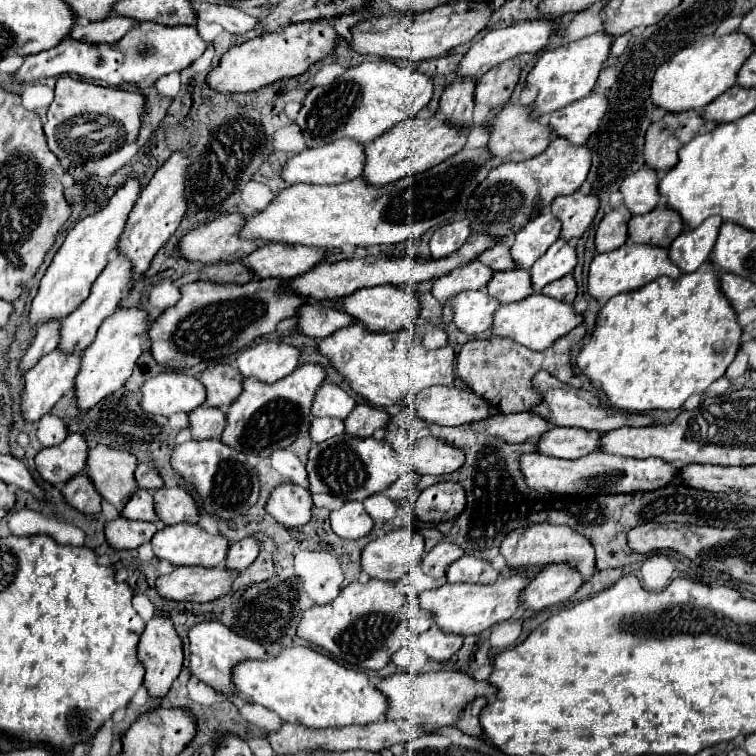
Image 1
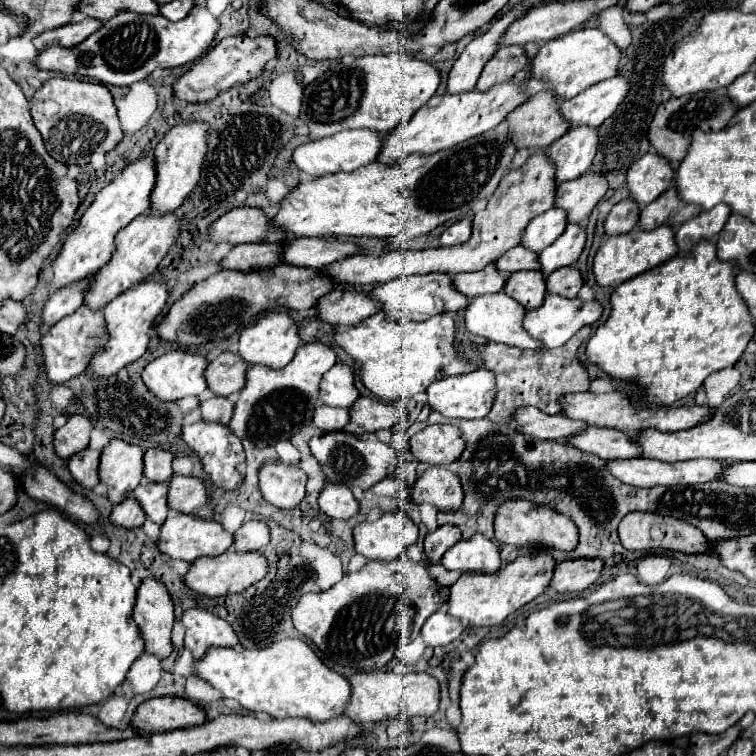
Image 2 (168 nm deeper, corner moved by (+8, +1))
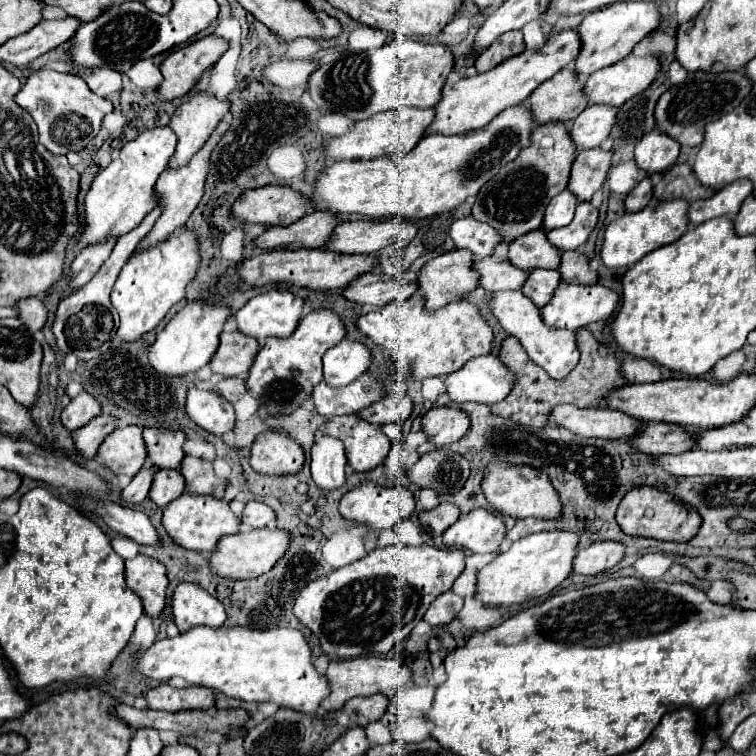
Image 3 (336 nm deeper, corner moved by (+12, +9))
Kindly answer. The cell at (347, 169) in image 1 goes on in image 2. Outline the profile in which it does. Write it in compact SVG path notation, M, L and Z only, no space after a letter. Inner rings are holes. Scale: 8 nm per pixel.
M344 130L308 144L302 144L294 150L294 162L300 168L300 172L308 176L326 176L326 174L336 174L336 172L354 172L360 166L372 164L382 148L382 132L374 130Z

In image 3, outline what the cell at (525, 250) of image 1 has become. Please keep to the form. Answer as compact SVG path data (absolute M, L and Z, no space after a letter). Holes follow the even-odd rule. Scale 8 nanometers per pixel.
M568 190L560 192L558 196L554 196L550 200L540 228L544 232L550 232L552 228L562 228L562 226L570 224L574 218L574 210L576 210L576 196L570 194Z

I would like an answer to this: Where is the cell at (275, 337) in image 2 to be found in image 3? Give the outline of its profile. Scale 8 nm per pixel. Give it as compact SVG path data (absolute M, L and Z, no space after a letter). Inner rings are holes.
M286 288L258 294L236 312L238 330L258 342L264 342L264 338L288 338L298 326L302 304L302 298Z

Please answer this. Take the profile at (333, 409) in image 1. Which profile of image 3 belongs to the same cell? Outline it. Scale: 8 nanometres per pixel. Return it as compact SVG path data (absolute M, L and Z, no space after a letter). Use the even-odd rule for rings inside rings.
M342 340L324 354L324 382L338 388L366 372L370 366L370 350L360 342Z

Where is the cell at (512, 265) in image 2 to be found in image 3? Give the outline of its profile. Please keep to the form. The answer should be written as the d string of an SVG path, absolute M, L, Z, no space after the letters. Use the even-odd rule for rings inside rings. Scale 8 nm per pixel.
M532 230L508 246L508 260L512 260L512 264L524 272L532 268L554 270L560 264L560 252L546 240L542 230Z

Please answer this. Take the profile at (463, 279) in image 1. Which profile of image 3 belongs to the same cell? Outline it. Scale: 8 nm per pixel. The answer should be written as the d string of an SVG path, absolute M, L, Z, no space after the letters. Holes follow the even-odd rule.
M488 256L484 260L476 260L474 262L474 272L478 272L480 276L480 286L488 292L498 292L498 290L520 290L524 280L526 280L526 272L512 266L510 260L506 256Z

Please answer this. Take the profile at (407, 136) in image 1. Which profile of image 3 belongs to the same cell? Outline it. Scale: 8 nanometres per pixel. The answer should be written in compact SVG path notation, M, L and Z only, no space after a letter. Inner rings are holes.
M564 30L558 34L552 34L540 50L524 50L518 56L512 56L498 68L492 68L492 72L476 74L474 78L462 78L456 84L446 82L442 88L442 98L434 106L434 120L424 130L424 136L430 134L464 134L476 128L484 128L496 114L500 114L504 108L522 104L534 88L538 88L544 80L552 78L560 68L568 66L574 56L580 50L580 38L576 30Z

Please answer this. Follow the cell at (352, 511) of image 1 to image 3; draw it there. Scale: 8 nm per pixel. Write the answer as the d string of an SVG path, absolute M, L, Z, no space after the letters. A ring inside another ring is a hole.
M318 436L312 446L312 478L324 492L340 490L346 484L346 454L344 444L330 436Z

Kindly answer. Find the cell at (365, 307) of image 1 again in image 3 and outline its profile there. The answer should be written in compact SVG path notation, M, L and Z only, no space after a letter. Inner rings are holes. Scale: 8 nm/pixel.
M450 250L442 256L436 256L434 260L422 266L422 270L416 276L416 286L418 292L424 296L424 304L428 306L428 310L438 310L452 300L462 300L478 286L478 274L472 272L472 252Z

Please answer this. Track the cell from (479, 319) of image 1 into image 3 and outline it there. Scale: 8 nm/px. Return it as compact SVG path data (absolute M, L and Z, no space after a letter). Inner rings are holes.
M496 292L490 298L490 314L498 320L498 324L510 334L516 336L520 340L520 344L524 346L524 350L528 352L528 356L542 366L552 378L564 378L576 364L580 358L580 352L576 348L574 342L574 332L570 330L560 330L560 328L550 328L542 322L538 306L528 300L522 292Z

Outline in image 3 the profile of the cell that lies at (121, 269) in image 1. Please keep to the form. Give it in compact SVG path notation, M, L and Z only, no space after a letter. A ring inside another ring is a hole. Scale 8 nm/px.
M222 120L220 124L218 124L218 128L216 128L216 132L214 132L214 136L204 144L204 148L190 160L190 164L186 164L186 166L182 166L182 168L178 168L178 170L166 170L160 178L158 178L158 182L156 182L156 198L158 198L158 204L164 204L164 212L160 212L160 220L156 220L156 224L152 226L152 230L144 236L144 240L136 246L136 250L134 250L134 254L138 254L138 252L142 252L144 248L154 248L158 242L164 242L164 240L168 240L168 236L172 236L176 230L180 230L184 224L186 224L186 220L190 218L190 214L192 214L192 210L198 206L198 202L200 202L200 198L204 196L204 180L206 180L206 174L208 174L208 156L210 156L210 152L212 152L212 148L214 148L214 142L228 130L228 122L226 120Z

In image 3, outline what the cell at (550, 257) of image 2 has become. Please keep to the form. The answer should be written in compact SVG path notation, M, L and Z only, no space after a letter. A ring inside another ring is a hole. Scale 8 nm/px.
M580 202L574 214L574 220L564 228L556 228L548 232L546 236L552 242L552 246L560 248L560 252L576 250L588 240L590 232L596 226L596 220L598 220L598 208L590 206L590 202Z

